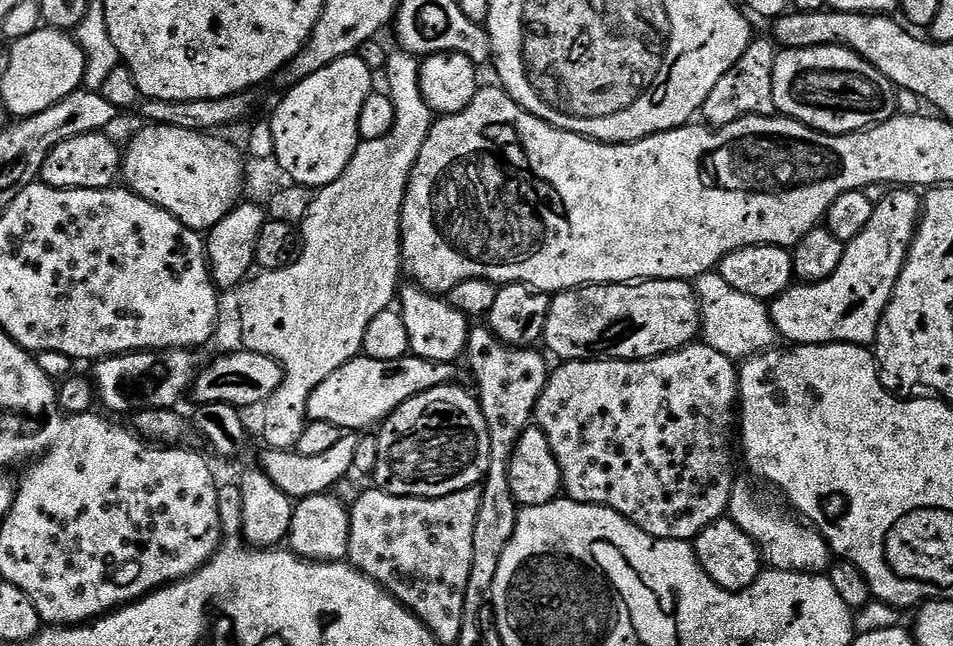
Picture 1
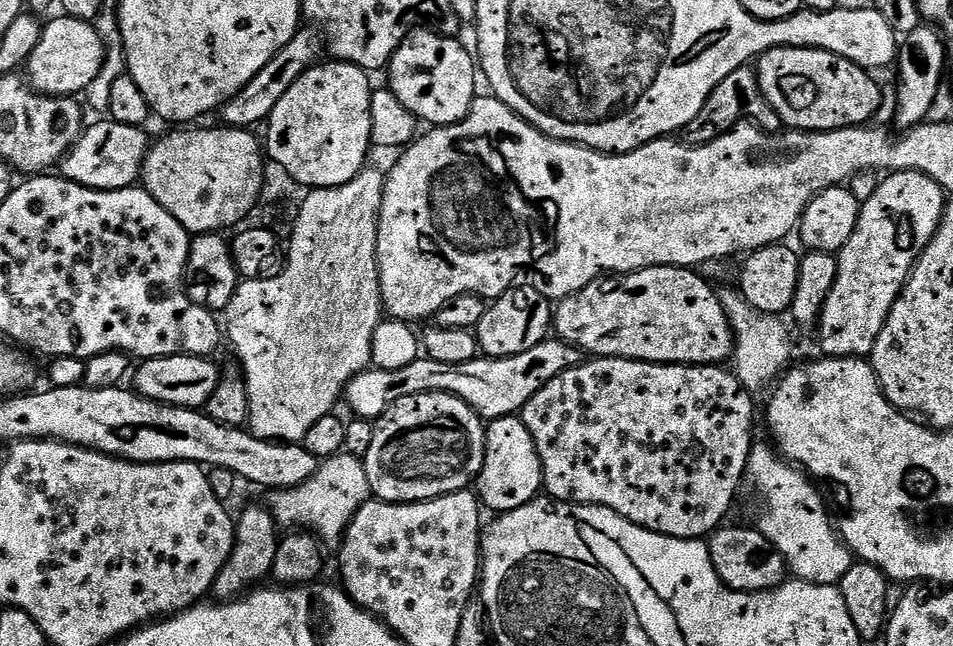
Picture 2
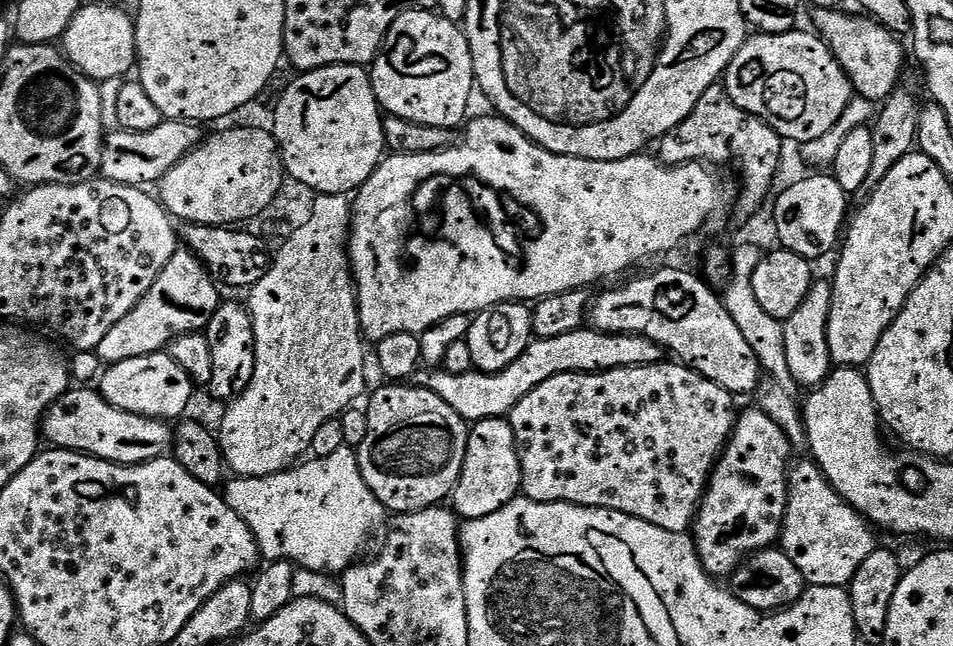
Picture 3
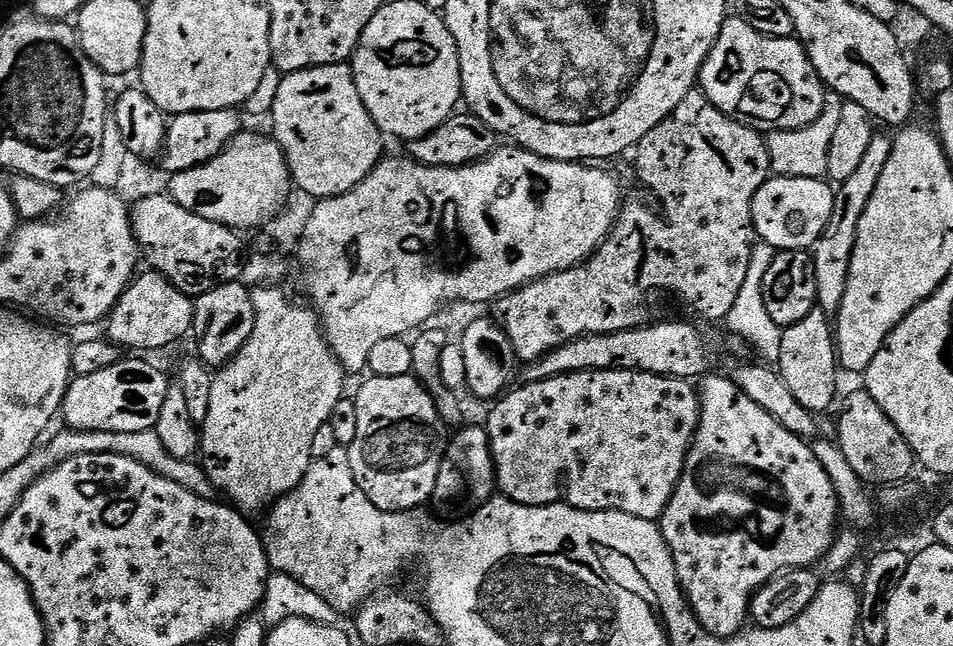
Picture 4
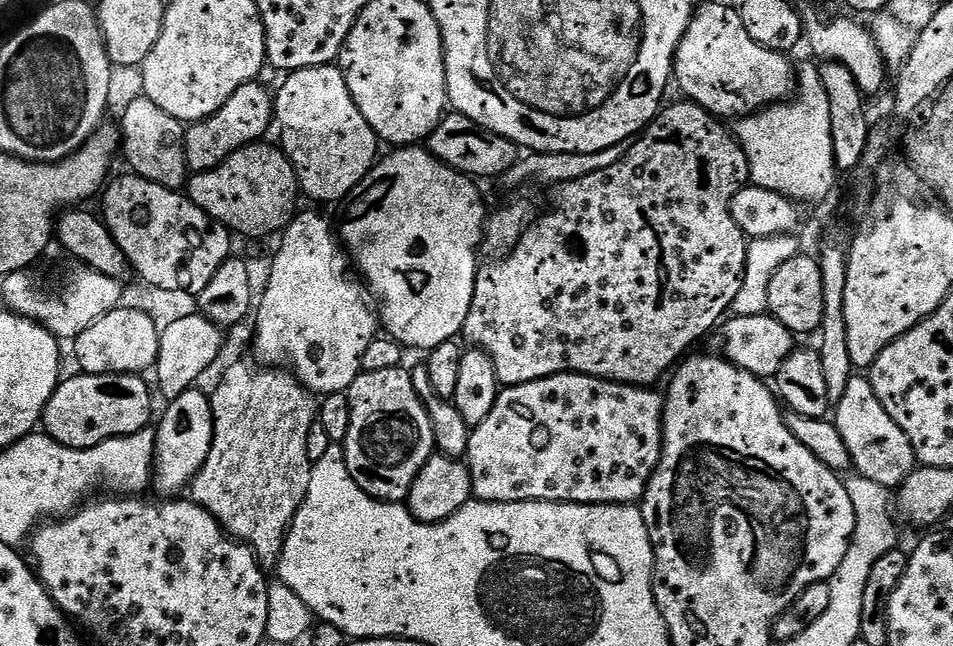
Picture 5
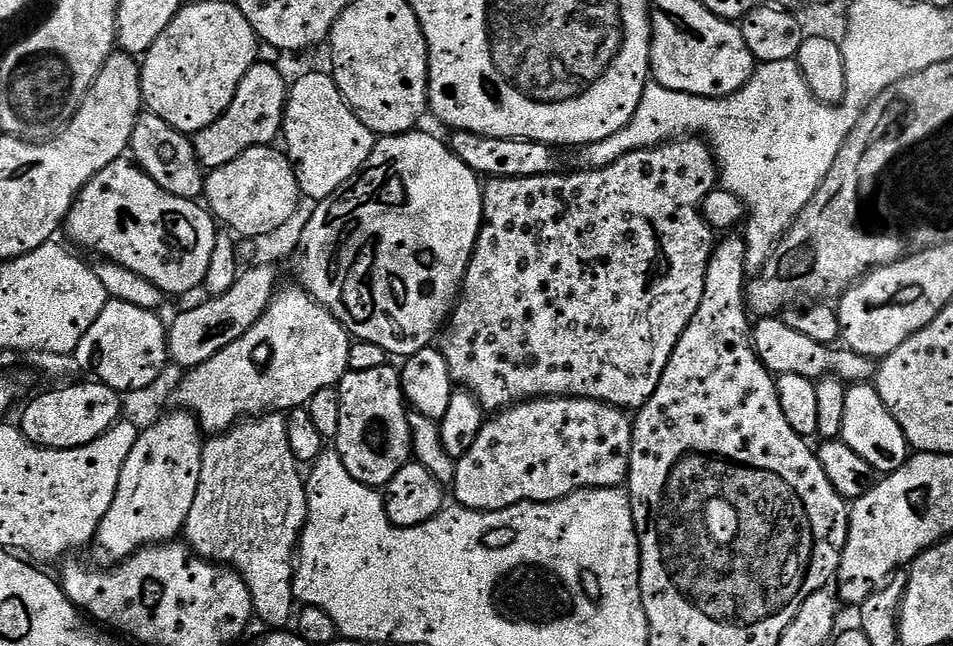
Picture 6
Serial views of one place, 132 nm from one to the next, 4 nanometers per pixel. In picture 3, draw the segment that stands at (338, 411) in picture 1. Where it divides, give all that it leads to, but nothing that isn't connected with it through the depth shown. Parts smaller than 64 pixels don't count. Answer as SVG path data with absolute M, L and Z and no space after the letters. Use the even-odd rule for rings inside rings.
M591 326L575 328L570 334L558 334L558 338L536 338L524 353L501 372L473 370L466 374L450 374L443 370L417 371L414 380L419 387L428 388L446 406L450 406L461 418L469 422L489 420L495 416L507 417L530 390L542 386L558 374L571 372L609 372L615 368L637 368L661 363L665 349L646 336L600 332Z

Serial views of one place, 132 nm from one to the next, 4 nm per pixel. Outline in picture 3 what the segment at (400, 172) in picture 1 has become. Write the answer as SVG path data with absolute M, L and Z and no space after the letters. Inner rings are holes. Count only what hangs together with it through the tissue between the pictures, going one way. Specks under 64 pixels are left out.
M317 195L314 202L314 214L310 222L300 228L293 228L292 236L280 247L271 261L268 272L253 288L250 289L249 300L246 300L248 313L252 316L254 338L256 339L256 361L254 362L254 378L250 378L250 386L237 400L231 401L224 412L224 421L218 427L220 448L224 451L224 463L233 468L236 476L269 476L275 472L293 467L311 449L314 433L321 428L322 422L335 420L345 409L353 407L356 400L364 392L364 347L366 341L360 331L360 315L356 301L356 281L352 275L352 265L348 258L348 237L352 223L352 206L347 195Z

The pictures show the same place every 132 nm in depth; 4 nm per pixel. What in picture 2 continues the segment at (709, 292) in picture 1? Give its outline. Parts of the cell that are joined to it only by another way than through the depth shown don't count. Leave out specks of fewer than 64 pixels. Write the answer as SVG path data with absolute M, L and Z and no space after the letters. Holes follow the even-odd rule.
M726 288L717 291L724 313L731 324L733 336L732 363L736 377L743 388L758 394L762 388L767 389L779 379L791 363L792 344L785 326L773 315L759 312L746 303L737 289Z

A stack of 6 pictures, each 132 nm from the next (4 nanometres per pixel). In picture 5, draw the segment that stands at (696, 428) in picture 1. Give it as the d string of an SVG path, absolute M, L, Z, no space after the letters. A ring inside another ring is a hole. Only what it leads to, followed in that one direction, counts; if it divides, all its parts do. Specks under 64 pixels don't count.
M563 372L557 376L550 378L542 378L534 382L526 382L525 384L514 384L505 387L500 393L500 397L494 402L494 410L490 410L490 414L486 414L486 418L477 428L472 429L472 437L470 438L470 446L468 447L468 455L466 463L468 473L472 475L472 495L477 500L484 500L487 504L513 504L514 502L526 502L527 500L551 500L558 504L630 504L635 505L637 502L643 501L644 491L650 482L650 478L654 474L654 470L660 461L660 451L664 445L664 396L656 393L655 387L649 386L639 388L633 384L619 384L613 380L600 380L597 376L583 376L577 372Z

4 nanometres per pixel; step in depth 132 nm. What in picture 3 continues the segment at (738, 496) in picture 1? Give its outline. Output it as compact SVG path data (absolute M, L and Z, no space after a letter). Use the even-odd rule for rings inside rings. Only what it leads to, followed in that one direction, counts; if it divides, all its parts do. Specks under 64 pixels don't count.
M800 458L791 465L788 477L788 505L784 511L784 526L780 529L779 547L798 566L805 585L813 588L843 588L851 584L858 566L874 554L878 546L877 533L860 513L855 512L845 500L832 488L820 467L808 458Z

